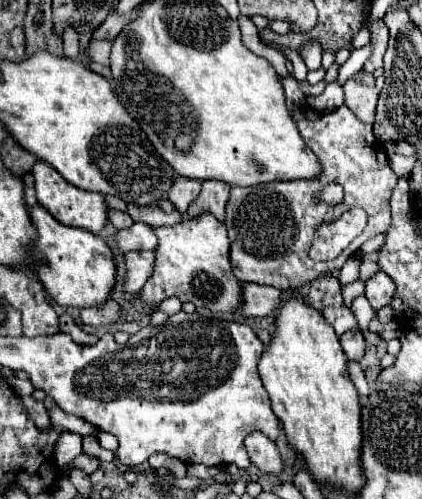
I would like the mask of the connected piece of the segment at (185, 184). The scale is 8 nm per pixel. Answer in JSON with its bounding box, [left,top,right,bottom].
[168,178,202,212]

